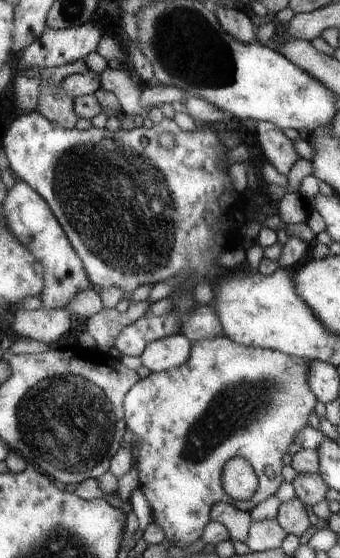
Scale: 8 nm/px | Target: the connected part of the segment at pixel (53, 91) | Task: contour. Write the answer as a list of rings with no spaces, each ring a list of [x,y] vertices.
[[[83,58],[59,67],[41,68],[38,100],[34,111],[45,119],[61,125],[63,129],[74,128],[77,118],[75,111],[73,111],[73,99],[67,93],[59,91],[59,85],[67,75],[85,73],[85,71],[88,71],[88,69],[85,67]]]

